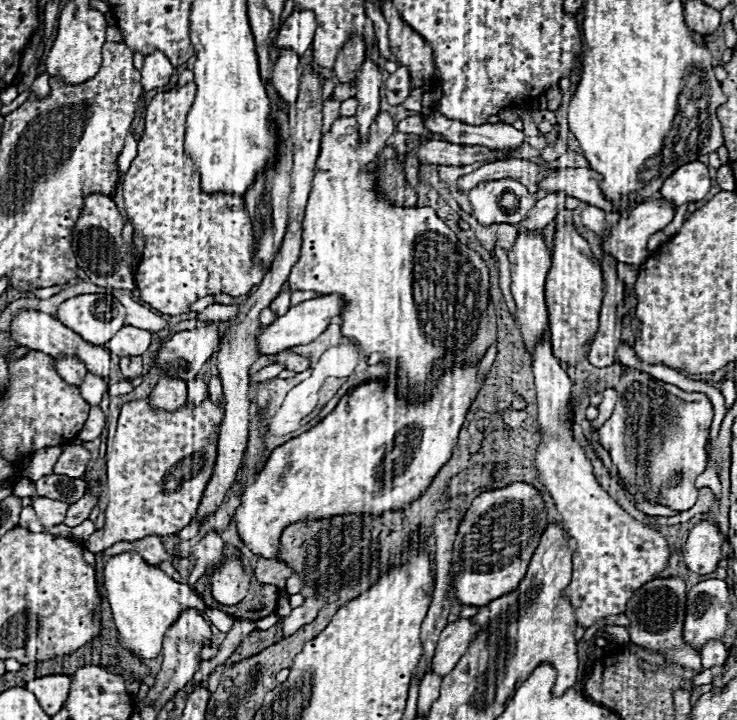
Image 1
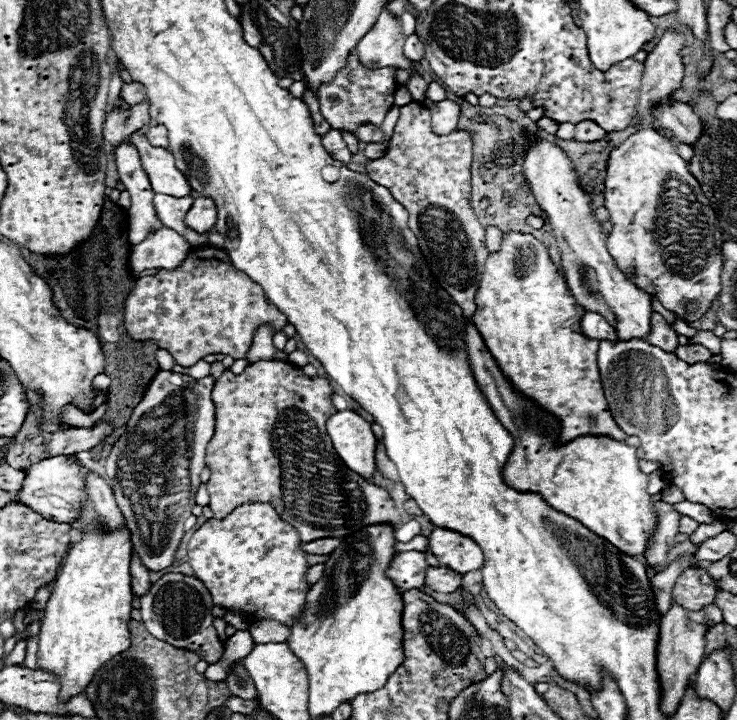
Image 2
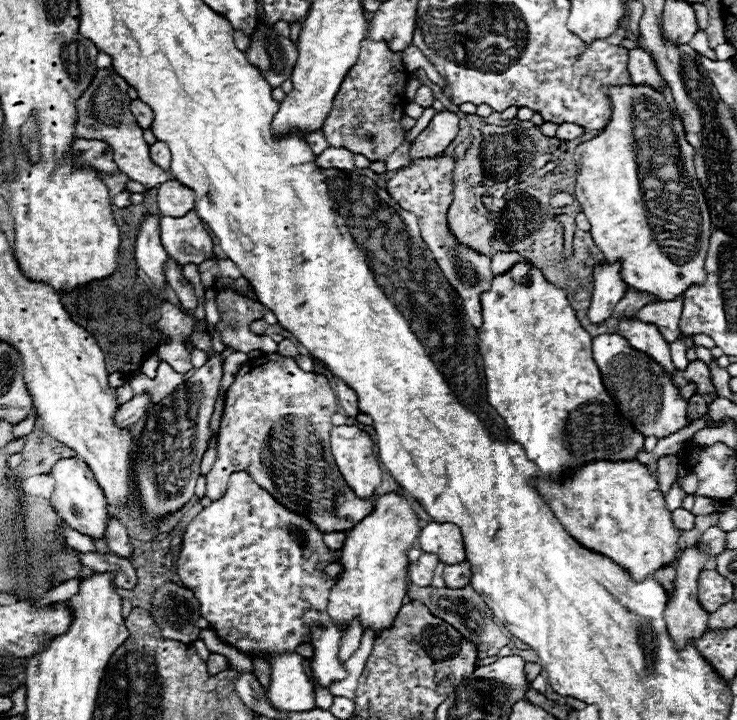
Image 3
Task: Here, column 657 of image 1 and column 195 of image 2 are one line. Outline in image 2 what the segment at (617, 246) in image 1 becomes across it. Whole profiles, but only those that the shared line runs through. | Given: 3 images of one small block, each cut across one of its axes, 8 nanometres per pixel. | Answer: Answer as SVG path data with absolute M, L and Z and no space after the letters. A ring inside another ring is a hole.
M196 198L192 208L188 210L188 216L184 218L184 224L198 234L210 232L214 222L216 222L216 206L210 198Z

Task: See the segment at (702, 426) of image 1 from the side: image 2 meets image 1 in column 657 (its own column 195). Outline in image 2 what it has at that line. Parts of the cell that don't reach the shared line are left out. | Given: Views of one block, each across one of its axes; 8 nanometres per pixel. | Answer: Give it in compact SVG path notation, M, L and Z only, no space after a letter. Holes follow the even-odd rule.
M164 370L158 372L152 384L148 384L144 398L134 408L130 420L126 422L120 440L114 444L110 456L106 458L106 476L110 480L114 498L130 528L132 544L138 550L148 570L162 570L174 562L174 552L178 548L180 538L184 536L184 528L180 524L184 524L184 520L190 516L192 506L196 504L194 496L200 486L200 472L206 466L204 448L214 434L214 420L216 420L216 408L212 402L214 384L216 378L212 374L194 380L192 376L186 374L164 372Z

